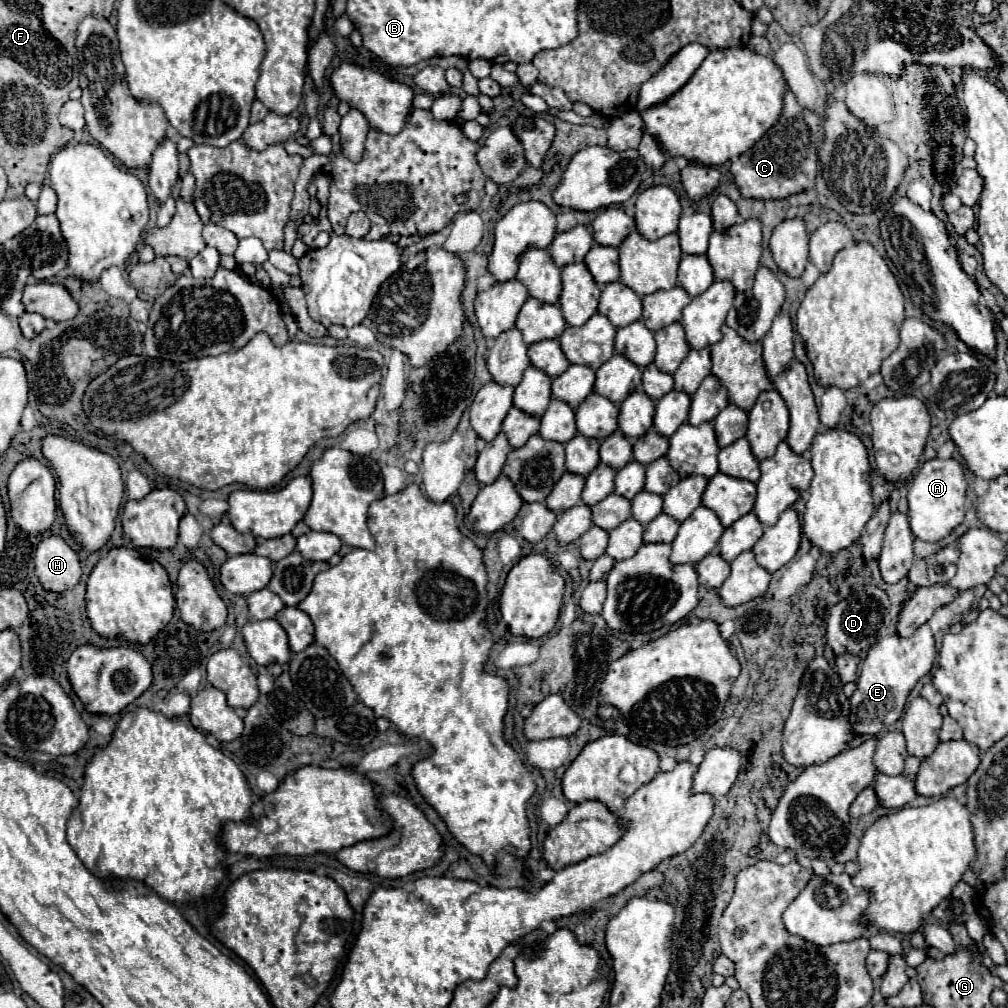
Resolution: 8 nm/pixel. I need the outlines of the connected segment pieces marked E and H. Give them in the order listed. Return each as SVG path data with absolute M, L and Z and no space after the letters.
M929 623L921 625L909 639L901 637L899 633L891 633L883 637L879 643L875 643L863 665L857 679L857 691L851 695L851 725L857 735L863 733L875 733L879 735L887 725L895 723L907 703L907 697L915 683L927 675L933 667L933 661L937 657L935 639L929 629Z
M59 535L45 537L37 545L33 561L35 561L35 573L41 585L55 593L73 589L83 573L79 555Z

